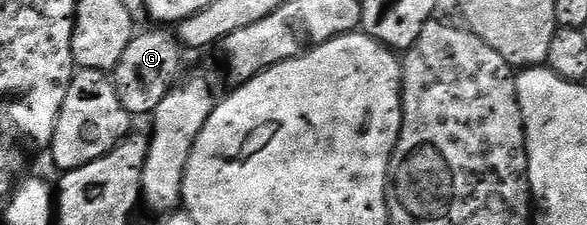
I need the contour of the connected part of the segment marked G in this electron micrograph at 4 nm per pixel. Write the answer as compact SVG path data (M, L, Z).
M150 27L147 33L135 32L134 38L124 50L124 55L120 55L120 63L116 63L116 67L112 70L114 86L120 95L120 103L124 103L124 107L131 115L135 118L142 117L145 113L146 116L153 115L156 107L160 107L160 102L164 100L164 95L168 95L168 91L179 84L178 72L182 69L182 53L184 54L183 46L169 28Z

